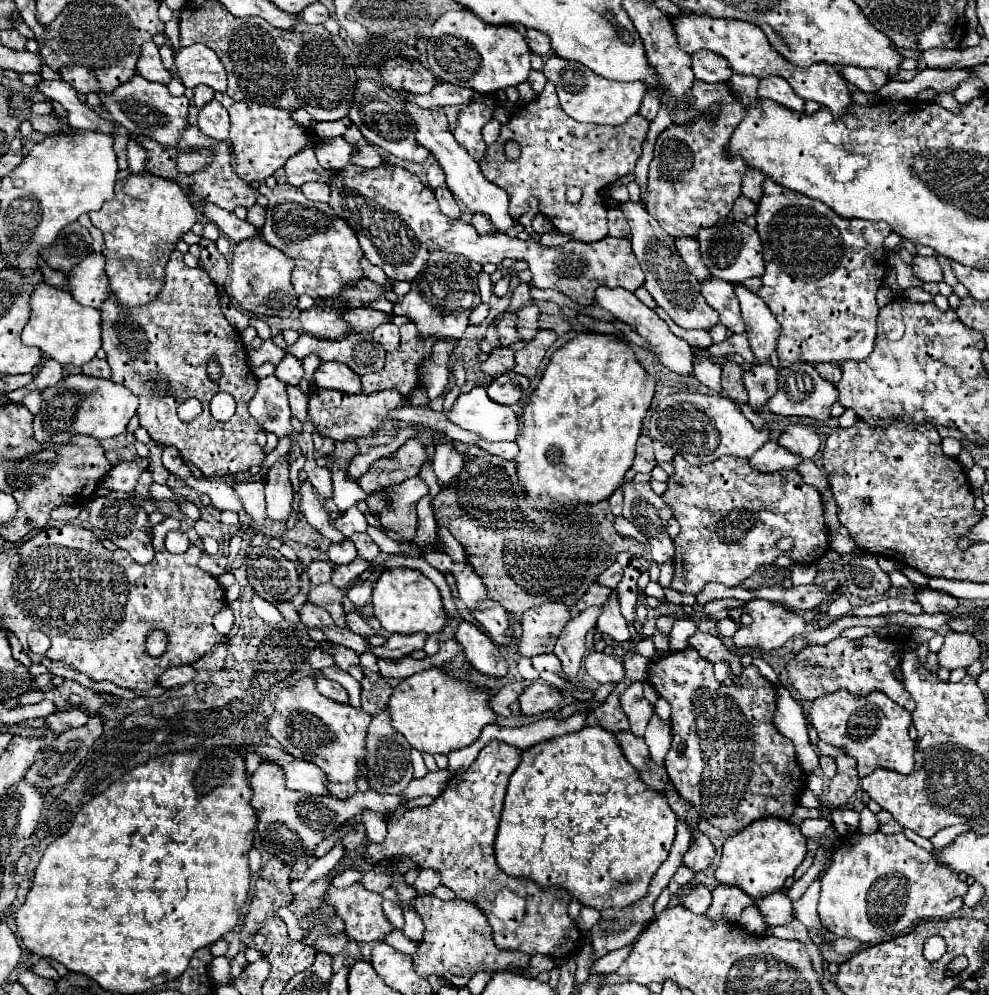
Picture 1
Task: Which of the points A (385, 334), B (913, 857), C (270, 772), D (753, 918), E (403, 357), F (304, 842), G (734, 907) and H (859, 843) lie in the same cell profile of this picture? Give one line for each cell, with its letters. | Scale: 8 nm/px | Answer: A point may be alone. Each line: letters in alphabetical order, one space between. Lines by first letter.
A
B H
C F
D
E
G

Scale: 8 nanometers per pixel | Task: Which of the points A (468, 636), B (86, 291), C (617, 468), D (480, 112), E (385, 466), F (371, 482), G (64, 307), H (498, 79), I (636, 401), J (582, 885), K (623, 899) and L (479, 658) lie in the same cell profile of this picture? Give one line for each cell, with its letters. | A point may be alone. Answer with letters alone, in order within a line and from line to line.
A L
B
C I
D
E F
G
H
J K

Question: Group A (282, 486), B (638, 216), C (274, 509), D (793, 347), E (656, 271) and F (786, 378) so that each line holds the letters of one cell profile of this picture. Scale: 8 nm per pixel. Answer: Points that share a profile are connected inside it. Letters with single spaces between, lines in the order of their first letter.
A C
B E
D
F

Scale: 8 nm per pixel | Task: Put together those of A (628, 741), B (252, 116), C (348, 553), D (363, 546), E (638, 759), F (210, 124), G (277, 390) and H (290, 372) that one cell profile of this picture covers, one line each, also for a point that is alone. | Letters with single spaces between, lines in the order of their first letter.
A E
B
C
D
F
G
H

